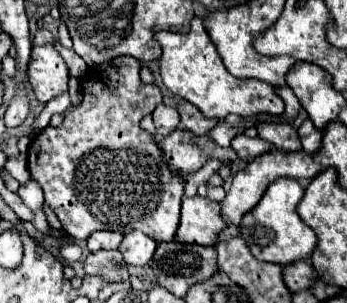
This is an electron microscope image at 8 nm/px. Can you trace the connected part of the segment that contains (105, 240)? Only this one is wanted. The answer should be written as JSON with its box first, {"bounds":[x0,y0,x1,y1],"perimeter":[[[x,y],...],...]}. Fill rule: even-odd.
{"bounds":[87,231,123,251],"perimeter":[[[95,231],[87,239],[87,247],[89,247],[89,251],[117,249],[121,241],[123,241],[123,235],[119,235],[119,233],[113,233],[113,231]]]}

